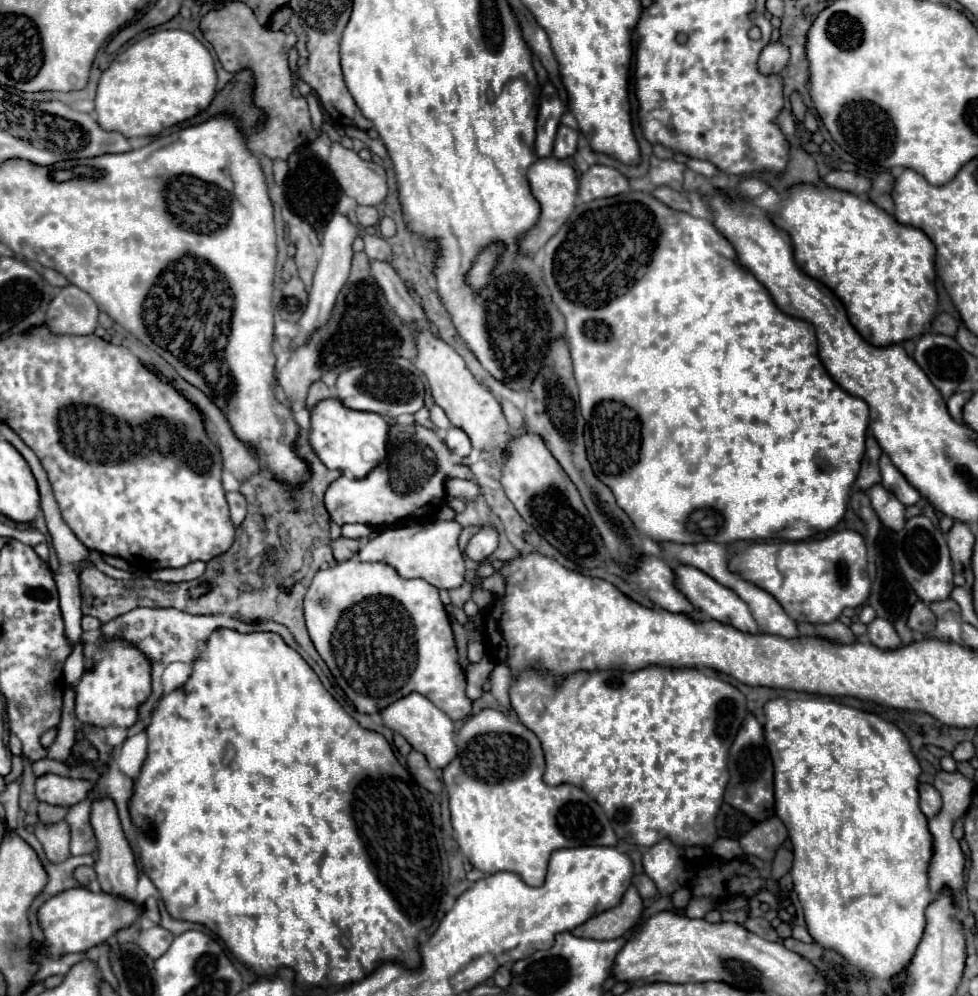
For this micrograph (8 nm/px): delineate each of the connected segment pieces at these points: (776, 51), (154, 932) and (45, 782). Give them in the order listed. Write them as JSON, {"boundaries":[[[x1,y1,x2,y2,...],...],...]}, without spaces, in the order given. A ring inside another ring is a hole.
{"boundaries":[[[779,42,775,44,767,44,759,56,759,72,769,76,769,74,779,74,783,70,783,66,789,60,789,50,785,50,785,46,781,46]],[[153,926,153,928,141,930,137,944,155,960,161,954,165,954,165,950,171,946,173,938,175,936,169,930,165,930,163,926]],[[45,774,35,780,35,794,41,802,59,804,59,806,73,806,87,798,91,792,91,784,85,780,61,778,55,774]]]}

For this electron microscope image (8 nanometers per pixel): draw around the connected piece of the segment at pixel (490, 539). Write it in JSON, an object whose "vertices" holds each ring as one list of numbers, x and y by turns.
{"vertices":[[483,526,471,540,469,544,465,546,465,556,475,560,475,562,485,562,497,548,497,542,499,542,499,534,495,528,491,526]]}

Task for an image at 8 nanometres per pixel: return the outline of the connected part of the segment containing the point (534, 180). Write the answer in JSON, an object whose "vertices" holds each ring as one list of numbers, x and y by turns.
{"vertices":[[549,156,549,158,537,158,535,164,531,164,531,168,529,168,527,178,529,178,533,196,541,204,541,218,525,236,521,236,519,248,523,254,533,256,539,248,545,246,545,242,563,226,563,222,573,212,575,196,577,196,577,174,567,160,559,160,555,156]]}

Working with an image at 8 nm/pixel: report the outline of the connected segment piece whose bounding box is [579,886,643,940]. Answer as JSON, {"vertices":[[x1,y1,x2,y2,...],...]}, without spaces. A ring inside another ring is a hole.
{"vertices":[[629,886,619,906,589,918,589,922,581,924,579,930,583,938,593,938,593,940,621,938,633,926,639,924,641,914,643,914,643,900,635,890,635,886]]}

